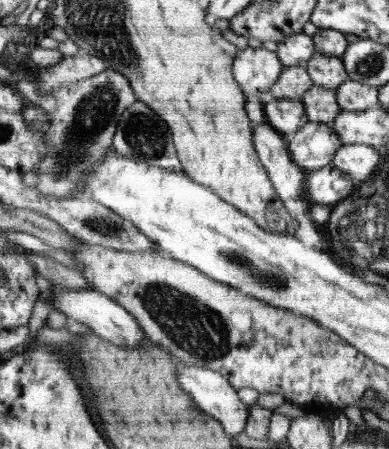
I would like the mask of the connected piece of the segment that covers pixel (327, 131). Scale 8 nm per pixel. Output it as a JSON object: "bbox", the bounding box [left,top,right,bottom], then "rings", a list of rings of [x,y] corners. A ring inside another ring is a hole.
{"bbox":[287,122,343,174],"rings":[[[315,122],[287,136],[287,142],[294,161],[307,174],[332,163],[335,152],[343,144],[333,126]]]}

